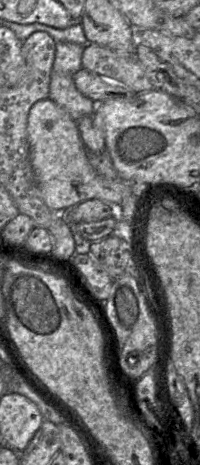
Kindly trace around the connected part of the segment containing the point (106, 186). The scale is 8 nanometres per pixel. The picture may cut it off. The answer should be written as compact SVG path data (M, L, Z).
M52 99L38 100L31 107L27 128L33 171L44 202L55 213L66 212L90 199L119 205L132 193L130 182L119 177L108 180L95 171L81 140L77 121Z

